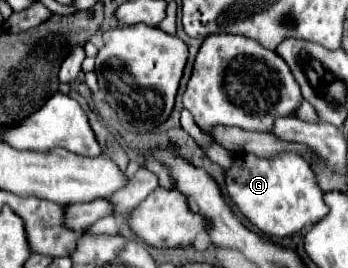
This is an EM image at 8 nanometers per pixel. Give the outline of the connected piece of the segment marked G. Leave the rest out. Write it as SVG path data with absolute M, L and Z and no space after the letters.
M236 154L234 166L226 170L226 192L240 212L268 236L282 238L296 234L328 214L324 190L320 190L312 166L300 154L278 154L272 158Z

